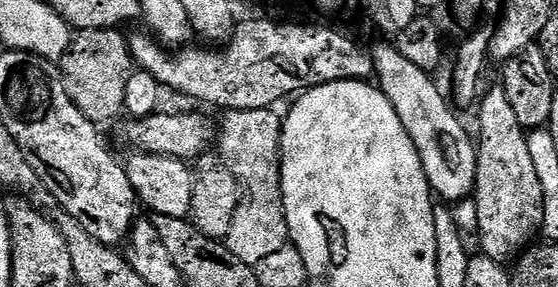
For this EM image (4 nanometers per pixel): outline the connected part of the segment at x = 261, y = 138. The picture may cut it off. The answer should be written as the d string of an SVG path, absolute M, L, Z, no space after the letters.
M276 108L260 109L259 111L235 111L234 109L228 110L224 114L225 117L219 121L219 136L216 138L216 148L219 150L219 156L222 161L225 162L226 167L233 172L237 184L243 187L241 195L241 202L237 204L237 210L235 211L235 219L233 225L229 228L229 236L227 238L228 244L231 246L235 255L239 255L239 259L243 259L243 263L256 267L263 259L267 259L274 251L283 251L285 245L290 244L289 228L287 227L287 215L285 214L285 204L283 203L283 187L281 186L281 126L283 124L282 114L277 114Z

